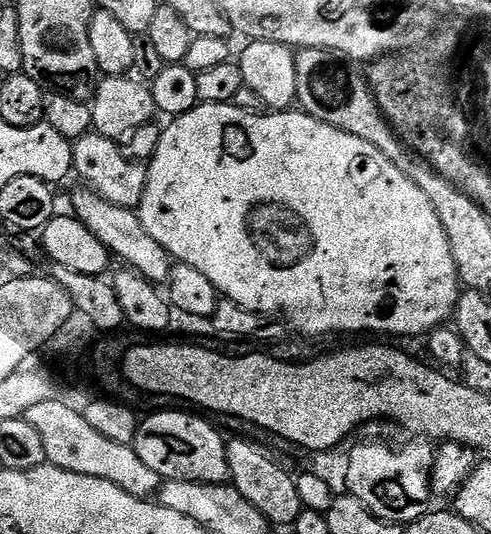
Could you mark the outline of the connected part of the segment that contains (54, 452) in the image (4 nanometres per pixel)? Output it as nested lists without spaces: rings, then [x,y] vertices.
[[[59,397],[41,401],[41,405],[33,405],[33,409],[29,409],[25,417],[29,425],[37,429],[42,443],[45,444],[45,457],[50,466],[109,481],[109,485],[117,485],[117,489],[138,499],[150,500],[158,496],[161,486],[159,474],[154,469],[149,469],[149,465],[145,465],[141,457],[137,457],[134,446],[109,441],[109,437],[97,433],[97,429],[92,429],[81,413],[73,413],[62,405]]]

